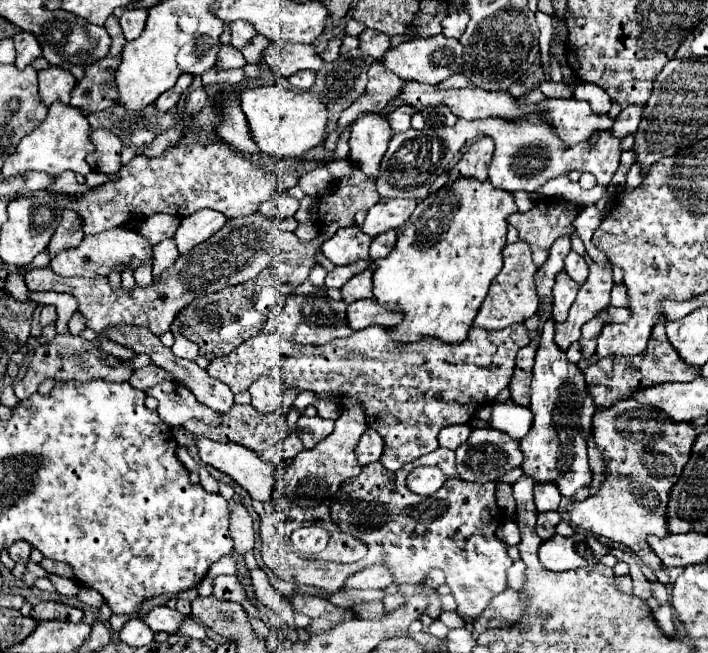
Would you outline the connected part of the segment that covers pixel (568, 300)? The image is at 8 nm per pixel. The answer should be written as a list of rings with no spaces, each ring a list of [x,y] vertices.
[[[564,270],[558,272],[556,284],[554,284],[554,290],[552,290],[552,292],[554,292],[552,316],[554,316],[554,320],[556,320],[558,324],[568,318],[568,310],[570,310],[576,294],[578,294],[578,288],[580,288],[580,286],[578,286]]]

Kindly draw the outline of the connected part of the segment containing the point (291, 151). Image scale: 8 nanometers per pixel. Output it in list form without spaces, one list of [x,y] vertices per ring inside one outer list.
[[[280,84],[248,88],[240,96],[242,112],[246,114],[250,132],[264,154],[298,158],[304,152],[320,146],[328,128],[328,106],[312,92],[292,92]]]

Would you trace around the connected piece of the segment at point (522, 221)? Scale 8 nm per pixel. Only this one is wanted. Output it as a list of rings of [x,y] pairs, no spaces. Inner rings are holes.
[[[540,198],[534,212],[516,212],[508,222],[518,230],[520,240],[526,240],[534,254],[534,264],[540,268],[548,260],[552,242],[570,234],[568,224],[578,216],[580,208],[560,198]]]

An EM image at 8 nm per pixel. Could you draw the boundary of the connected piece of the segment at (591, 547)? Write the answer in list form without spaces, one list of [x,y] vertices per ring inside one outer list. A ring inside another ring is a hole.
[[[576,532],[568,538],[556,534],[552,540],[542,542],[538,558],[544,570],[564,572],[564,570],[576,570],[582,566],[592,566],[606,552],[608,552],[606,544],[598,542],[592,536],[584,536]]]

